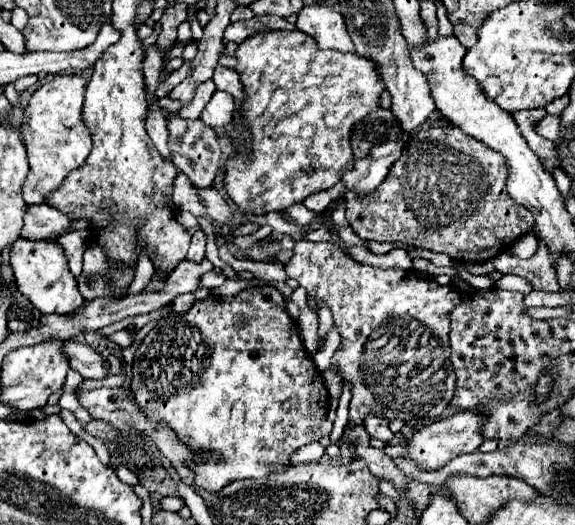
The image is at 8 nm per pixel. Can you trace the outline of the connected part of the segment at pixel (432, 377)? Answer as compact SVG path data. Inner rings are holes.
M306 240L295 243L294 256L286 264L286 274L300 282L316 302L326 300L332 308L334 324L342 336L340 348L334 354L334 362L344 380L352 382L352 402L350 402L350 422L362 424L366 414L376 414L376 408L394 408L394 418L404 422L418 418L436 418L450 404L456 392L456 374L450 362L450 312L462 302L460 290L450 286L440 286L434 279L422 279L413 271L402 268L376 268L368 264L358 264L334 244L317 244Z

